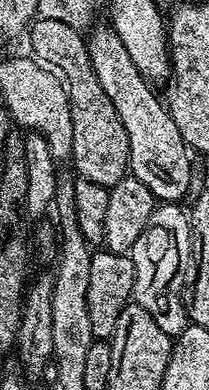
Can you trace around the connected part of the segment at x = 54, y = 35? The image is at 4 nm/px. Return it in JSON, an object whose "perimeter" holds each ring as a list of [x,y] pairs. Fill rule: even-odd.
{"perimeter":[[[54,18],[35,19],[27,29],[31,55],[39,64],[59,74],[66,81],[69,104],[73,114],[73,150],[70,164],[76,167],[76,176],[109,189],[123,176],[129,175],[128,155],[130,142],[126,138],[126,126],[114,110],[106,90],[98,86],[94,78],[94,66],[90,66],[88,45],[81,29],[66,26],[66,22],[54,22]]]}

